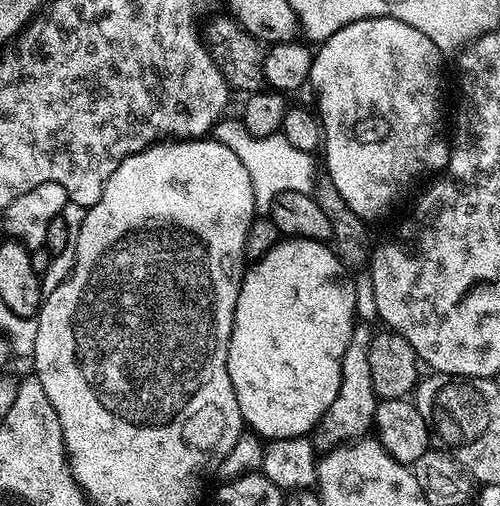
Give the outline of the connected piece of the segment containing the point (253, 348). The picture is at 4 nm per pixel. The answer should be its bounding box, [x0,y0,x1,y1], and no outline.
[228,237,357,438]

